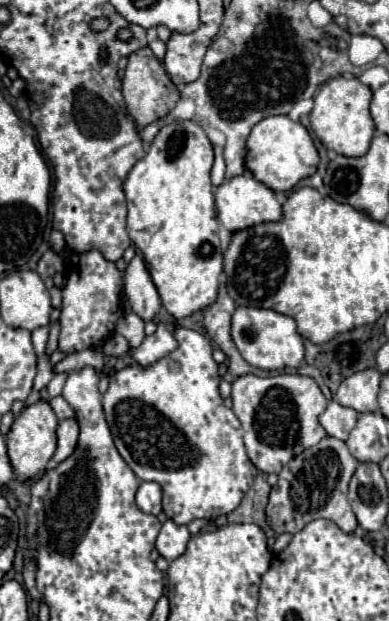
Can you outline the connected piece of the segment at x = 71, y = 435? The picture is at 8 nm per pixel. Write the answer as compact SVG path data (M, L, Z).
M75 418L59 420L59 424L57 424L57 450L51 458L55 464L59 464L61 460L65 460L67 456L73 454L73 450L77 446L77 436L79 436L79 426L77 426Z

